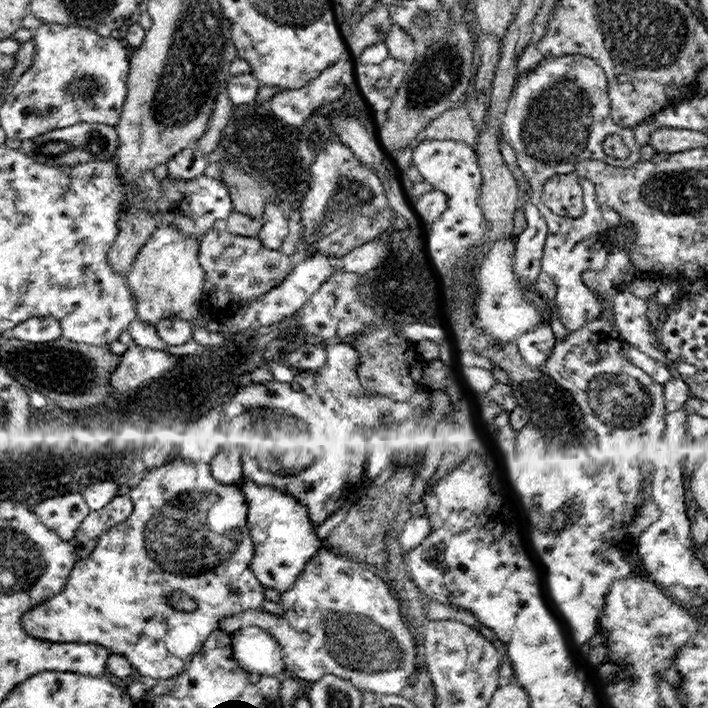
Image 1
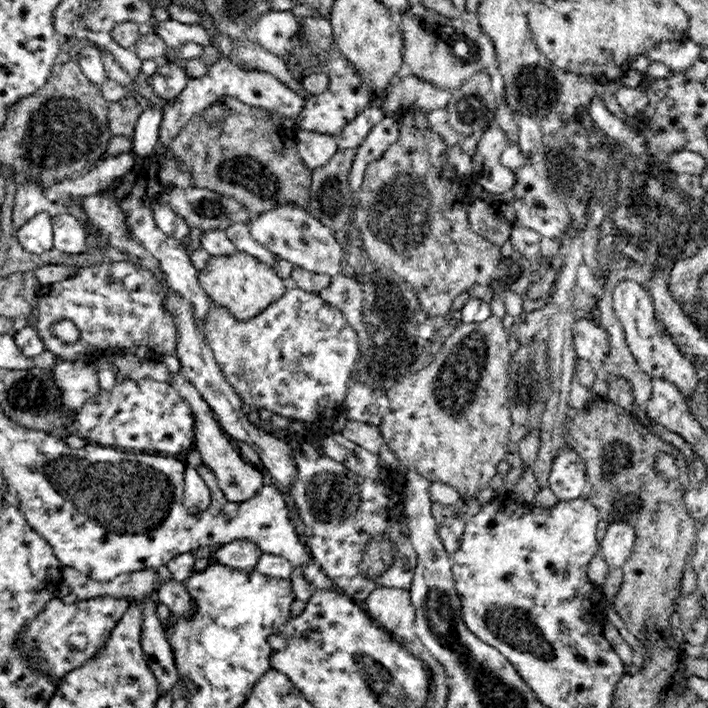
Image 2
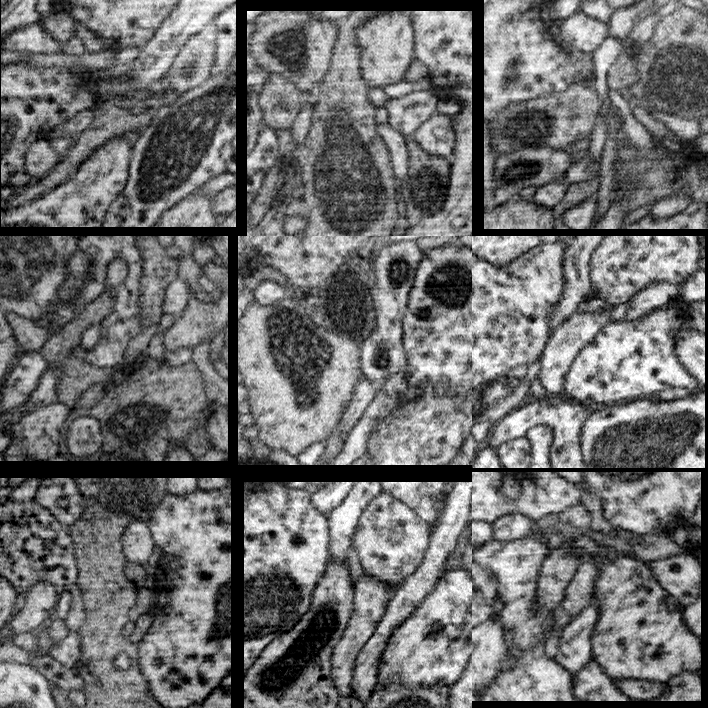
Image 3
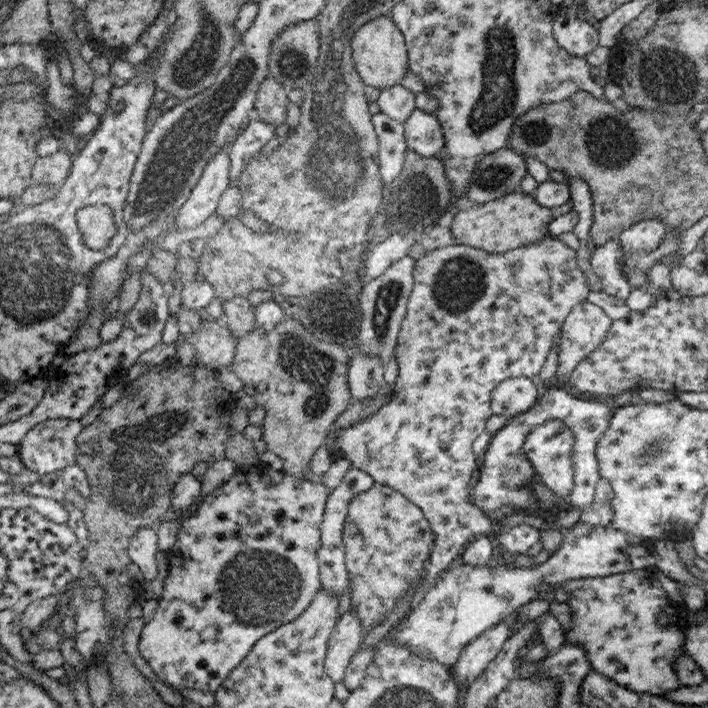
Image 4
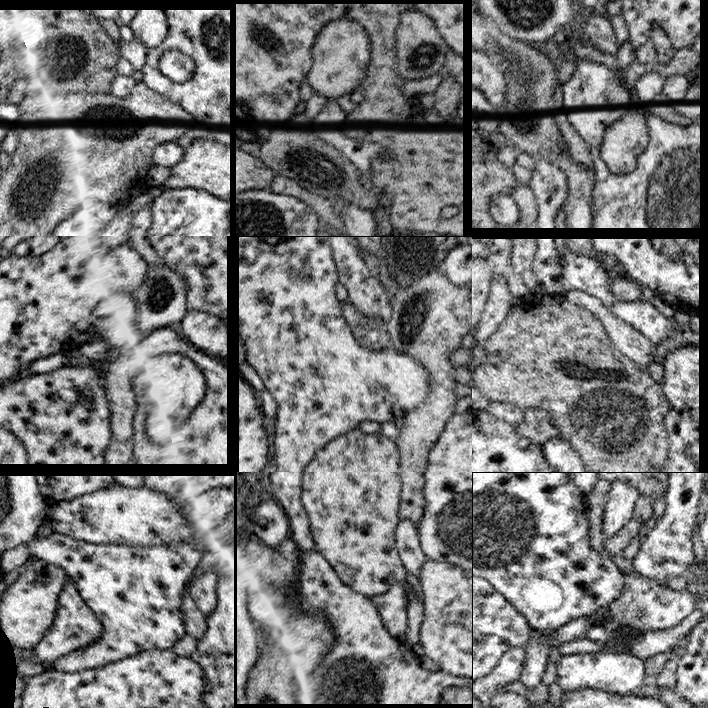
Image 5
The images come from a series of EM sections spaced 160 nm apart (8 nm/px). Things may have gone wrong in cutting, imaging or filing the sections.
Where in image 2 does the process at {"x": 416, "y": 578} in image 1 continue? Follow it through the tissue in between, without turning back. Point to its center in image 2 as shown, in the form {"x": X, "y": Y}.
{"x": 522, "y": 574}

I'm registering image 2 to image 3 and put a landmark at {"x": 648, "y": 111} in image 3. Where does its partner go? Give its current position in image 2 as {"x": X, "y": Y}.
{"x": 103, "y": 159}

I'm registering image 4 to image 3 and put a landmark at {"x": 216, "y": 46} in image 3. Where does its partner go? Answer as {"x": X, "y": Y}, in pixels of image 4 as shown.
{"x": 216, "y": 56}

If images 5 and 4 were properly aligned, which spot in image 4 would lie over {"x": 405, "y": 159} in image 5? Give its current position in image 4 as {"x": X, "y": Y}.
{"x": 316, "y": 215}

